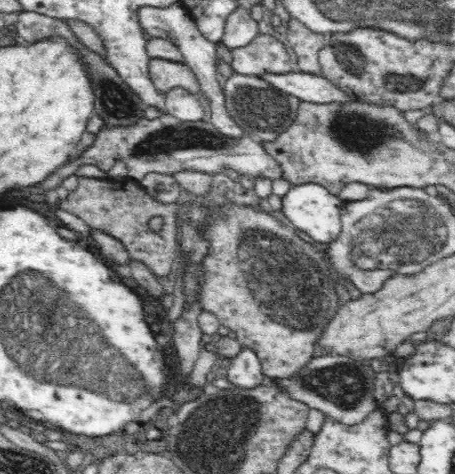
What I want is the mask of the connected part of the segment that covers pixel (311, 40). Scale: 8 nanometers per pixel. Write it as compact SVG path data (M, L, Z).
M291 17L288 22L288 40L298 55L301 72L321 75L319 54L330 43L329 36L311 31L301 20Z

